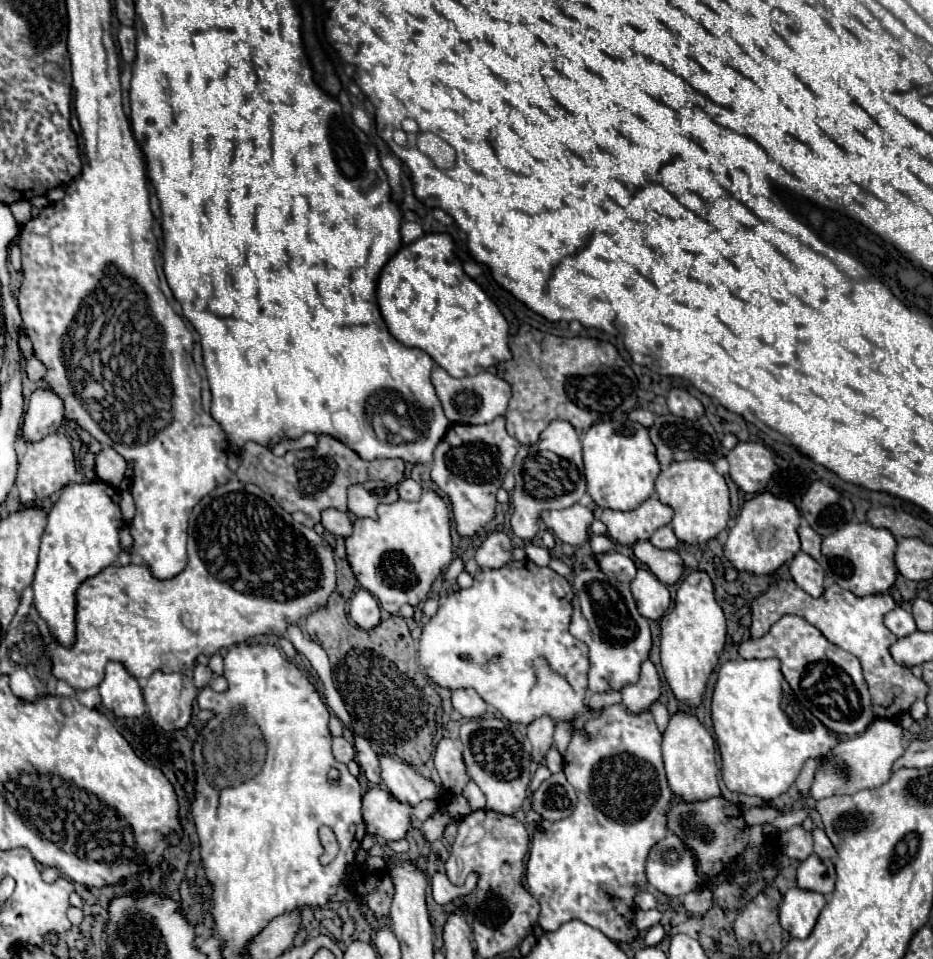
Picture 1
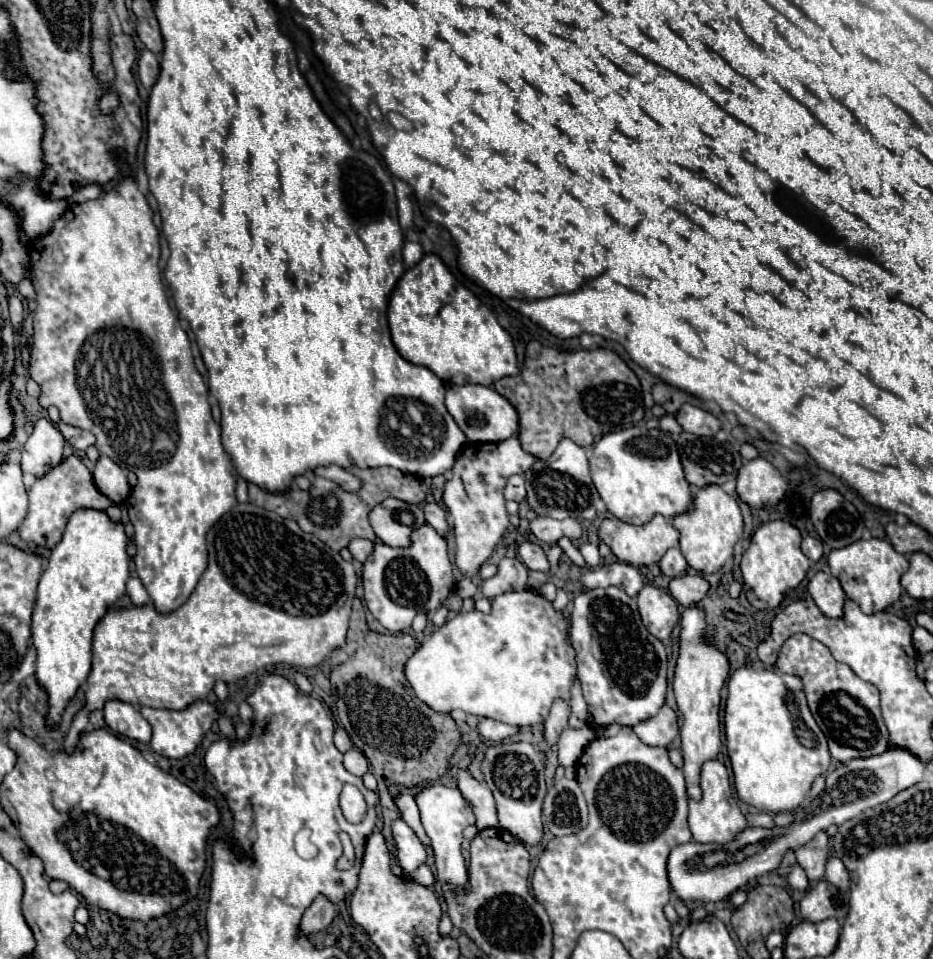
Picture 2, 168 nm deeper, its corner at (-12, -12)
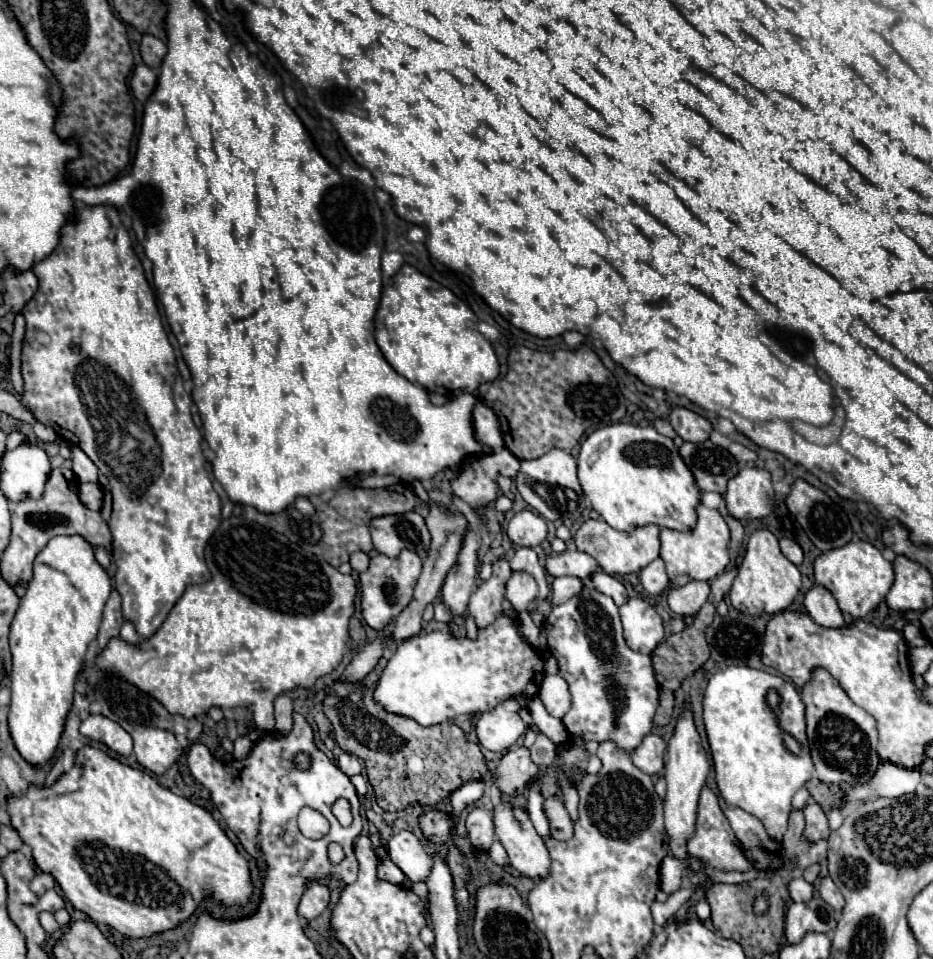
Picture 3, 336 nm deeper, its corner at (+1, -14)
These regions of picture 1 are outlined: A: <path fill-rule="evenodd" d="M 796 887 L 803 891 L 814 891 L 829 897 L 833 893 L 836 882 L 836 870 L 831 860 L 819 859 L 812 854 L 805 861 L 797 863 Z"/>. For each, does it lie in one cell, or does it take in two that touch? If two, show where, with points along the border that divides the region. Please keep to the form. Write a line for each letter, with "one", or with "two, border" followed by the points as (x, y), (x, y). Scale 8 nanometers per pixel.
A: one

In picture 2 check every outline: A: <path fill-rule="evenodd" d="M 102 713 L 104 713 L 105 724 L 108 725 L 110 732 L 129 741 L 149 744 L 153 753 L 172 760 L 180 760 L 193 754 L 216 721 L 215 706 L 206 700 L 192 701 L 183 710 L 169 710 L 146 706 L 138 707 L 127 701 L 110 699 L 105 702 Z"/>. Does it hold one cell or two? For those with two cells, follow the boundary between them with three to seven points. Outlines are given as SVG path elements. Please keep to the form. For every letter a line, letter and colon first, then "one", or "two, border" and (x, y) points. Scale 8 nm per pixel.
A: two, border (139, 707), (140, 714), (149, 723), (151, 729), (149, 743)

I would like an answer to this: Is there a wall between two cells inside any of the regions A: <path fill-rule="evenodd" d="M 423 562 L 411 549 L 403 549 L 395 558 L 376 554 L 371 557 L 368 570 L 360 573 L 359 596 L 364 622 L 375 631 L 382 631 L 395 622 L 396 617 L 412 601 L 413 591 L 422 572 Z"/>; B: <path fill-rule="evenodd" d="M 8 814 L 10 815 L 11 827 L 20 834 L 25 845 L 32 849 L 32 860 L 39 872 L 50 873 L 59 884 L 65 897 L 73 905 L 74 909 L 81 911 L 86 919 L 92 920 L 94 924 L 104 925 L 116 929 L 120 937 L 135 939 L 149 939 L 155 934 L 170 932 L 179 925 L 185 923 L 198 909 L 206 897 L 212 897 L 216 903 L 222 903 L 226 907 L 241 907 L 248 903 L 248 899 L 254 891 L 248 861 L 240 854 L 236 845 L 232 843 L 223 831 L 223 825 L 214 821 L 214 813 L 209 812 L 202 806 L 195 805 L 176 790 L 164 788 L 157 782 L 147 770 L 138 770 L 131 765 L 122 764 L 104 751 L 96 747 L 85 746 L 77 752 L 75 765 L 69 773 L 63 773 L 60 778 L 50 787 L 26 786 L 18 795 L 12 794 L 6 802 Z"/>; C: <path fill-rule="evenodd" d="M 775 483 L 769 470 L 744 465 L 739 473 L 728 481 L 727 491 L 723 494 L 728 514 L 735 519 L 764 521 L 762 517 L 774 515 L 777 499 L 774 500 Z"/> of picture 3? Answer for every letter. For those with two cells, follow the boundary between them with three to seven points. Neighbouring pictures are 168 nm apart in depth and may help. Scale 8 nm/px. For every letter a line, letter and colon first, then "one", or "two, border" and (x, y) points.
A: one
B: one
C: one

